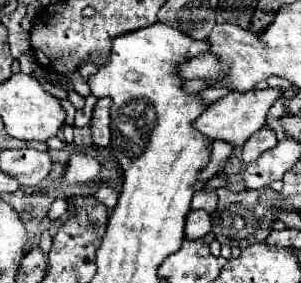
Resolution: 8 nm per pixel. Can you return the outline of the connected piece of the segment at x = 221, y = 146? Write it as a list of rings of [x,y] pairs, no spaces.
[[[213,141],[213,147],[211,147],[211,159],[209,159],[209,165],[205,169],[201,169],[199,173],[199,181],[207,181],[215,175],[219,175],[219,169],[221,165],[229,159],[229,155],[235,151],[233,145],[229,145],[227,141]]]

